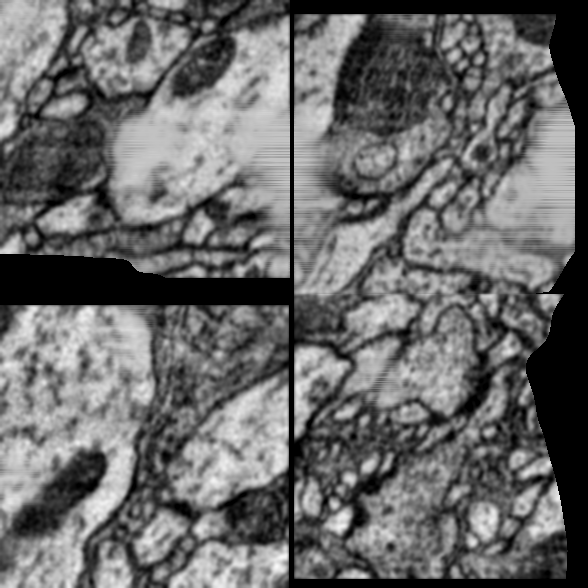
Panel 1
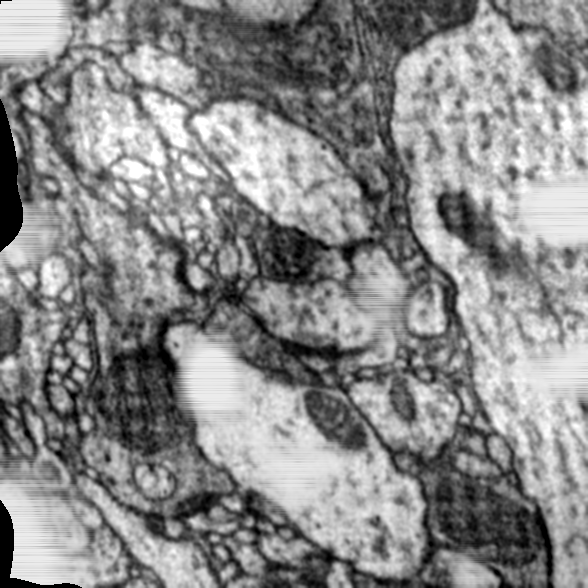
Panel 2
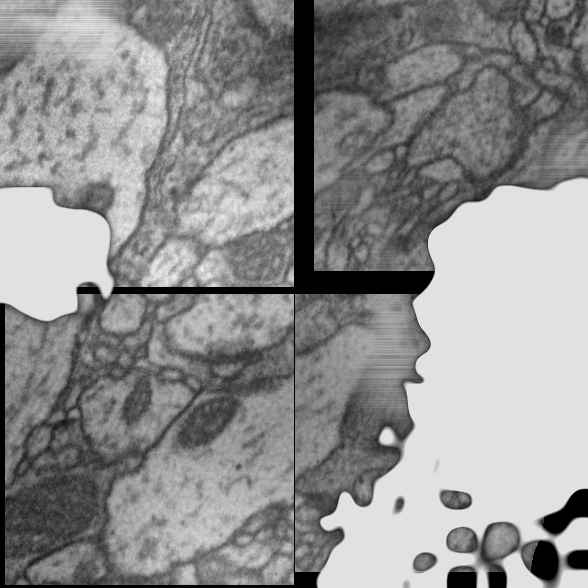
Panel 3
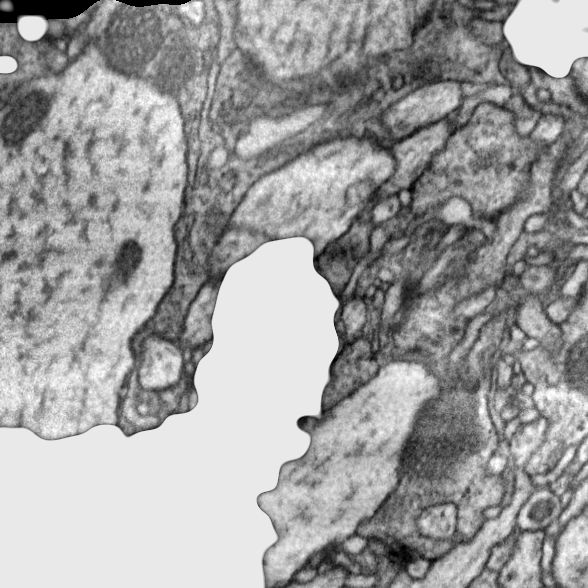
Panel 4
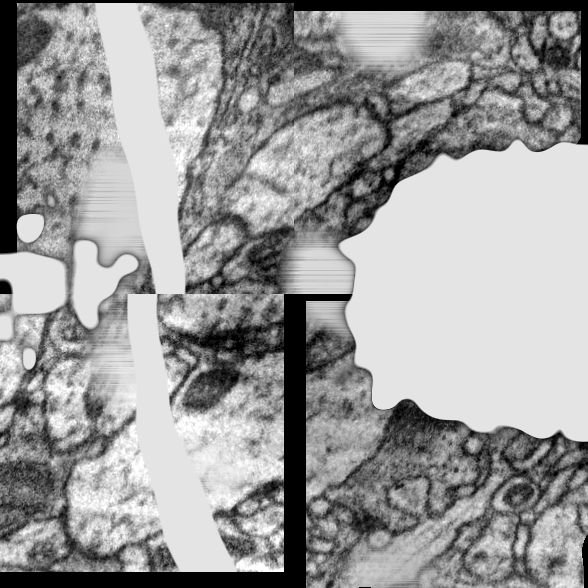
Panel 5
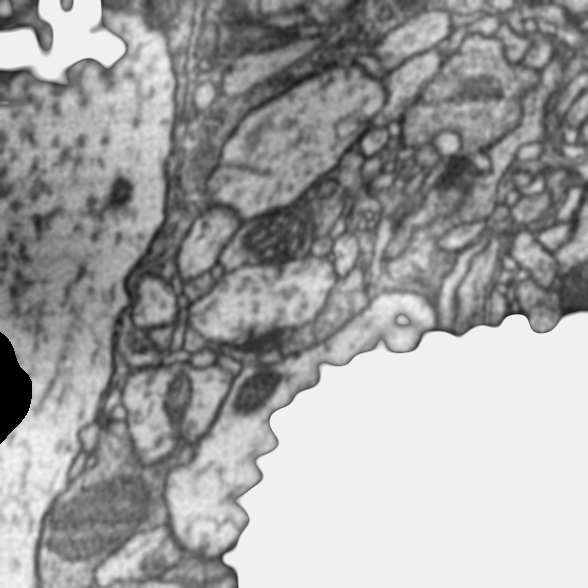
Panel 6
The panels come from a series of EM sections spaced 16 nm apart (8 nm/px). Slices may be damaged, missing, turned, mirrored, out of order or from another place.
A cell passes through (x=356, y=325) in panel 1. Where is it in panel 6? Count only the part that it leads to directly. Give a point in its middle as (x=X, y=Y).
(x=427, y=30)

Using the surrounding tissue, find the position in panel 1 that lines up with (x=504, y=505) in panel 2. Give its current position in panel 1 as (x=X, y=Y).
(x=34, y=146)

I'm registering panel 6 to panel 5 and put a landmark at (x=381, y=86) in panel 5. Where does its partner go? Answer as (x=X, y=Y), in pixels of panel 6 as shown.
(x=366, y=46)

